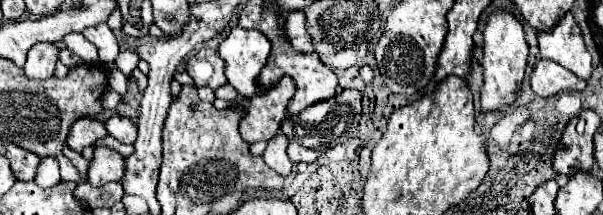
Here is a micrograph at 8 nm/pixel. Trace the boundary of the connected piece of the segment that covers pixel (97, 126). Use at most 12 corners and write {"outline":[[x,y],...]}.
{"outline":[[93,117],[73,123],[67,145],[81,153],[105,137],[107,129]]}

